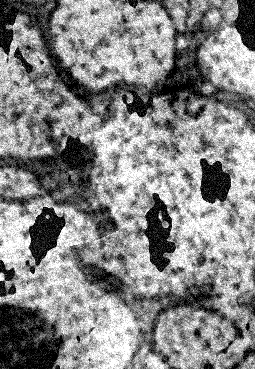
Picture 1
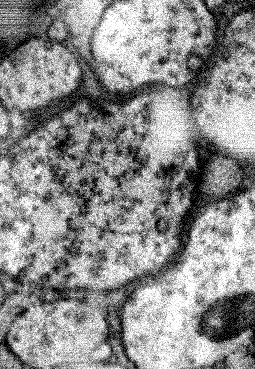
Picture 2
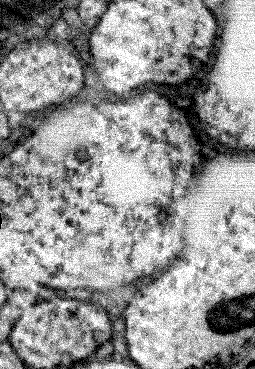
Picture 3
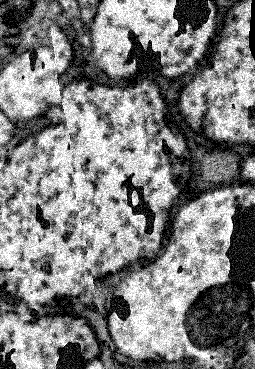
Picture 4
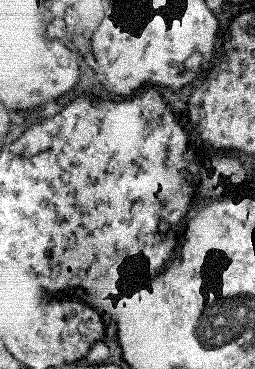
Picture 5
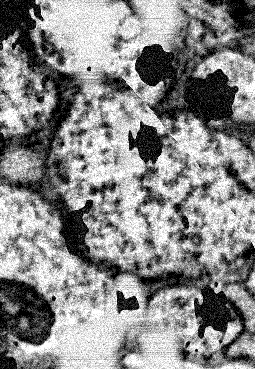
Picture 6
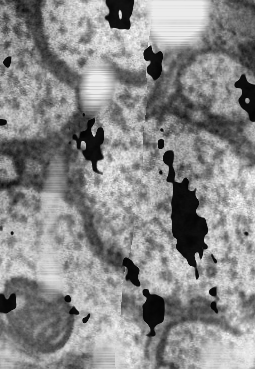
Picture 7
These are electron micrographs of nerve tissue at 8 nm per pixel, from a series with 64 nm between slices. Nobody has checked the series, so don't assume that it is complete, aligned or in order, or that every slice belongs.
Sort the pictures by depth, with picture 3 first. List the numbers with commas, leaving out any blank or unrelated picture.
3, 2, 5, 6, 4, 7, 1

